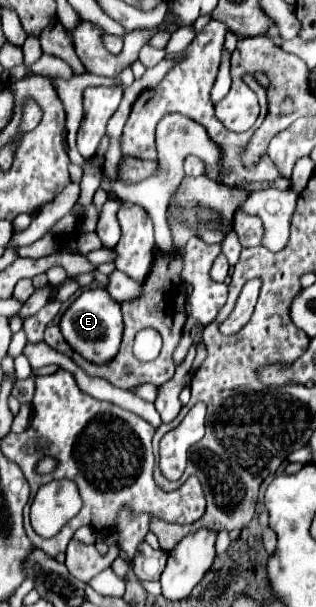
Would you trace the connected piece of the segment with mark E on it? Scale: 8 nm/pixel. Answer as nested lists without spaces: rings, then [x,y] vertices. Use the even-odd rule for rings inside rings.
[[[87,289],[63,313],[59,327],[71,349],[75,349],[81,357],[85,357],[95,365],[105,365],[107,361],[115,359],[121,345],[123,337],[121,305],[113,301],[105,289]]]

